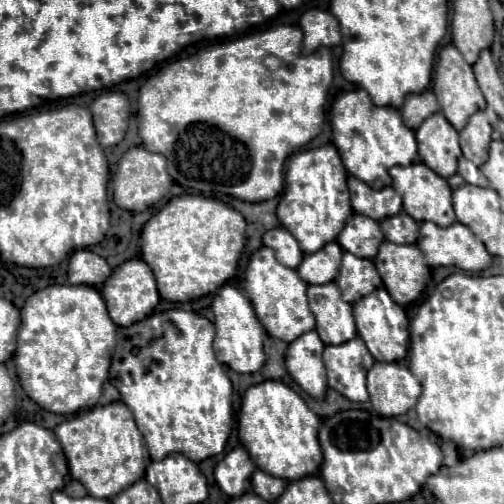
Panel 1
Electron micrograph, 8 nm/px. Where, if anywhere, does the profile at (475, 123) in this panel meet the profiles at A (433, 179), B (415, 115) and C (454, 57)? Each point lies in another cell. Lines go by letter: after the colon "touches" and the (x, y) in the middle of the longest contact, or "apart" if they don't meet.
A: apart
B: apart
C: touches (470, 116)

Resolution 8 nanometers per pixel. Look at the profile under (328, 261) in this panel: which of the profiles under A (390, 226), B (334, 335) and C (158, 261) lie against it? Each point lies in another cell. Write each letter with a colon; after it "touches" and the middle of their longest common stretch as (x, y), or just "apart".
A: apart
B: touches (321, 283)
C: apart

